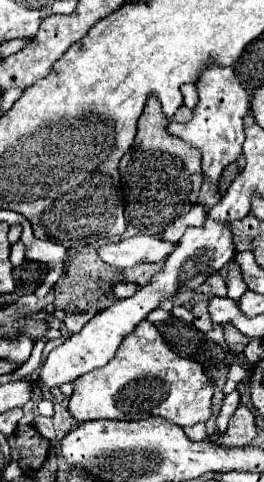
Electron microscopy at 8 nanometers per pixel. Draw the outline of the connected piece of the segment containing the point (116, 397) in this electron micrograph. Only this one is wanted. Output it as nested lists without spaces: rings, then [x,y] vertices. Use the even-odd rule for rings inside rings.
[[[141,321],[127,337],[123,337],[121,347],[109,365],[77,377],[71,385],[73,395],[69,399],[69,413],[79,423],[97,419],[131,421],[159,415],[179,427],[187,427],[201,421],[205,423],[213,415],[211,397],[215,381],[205,373],[199,361],[179,357],[149,321]]]

